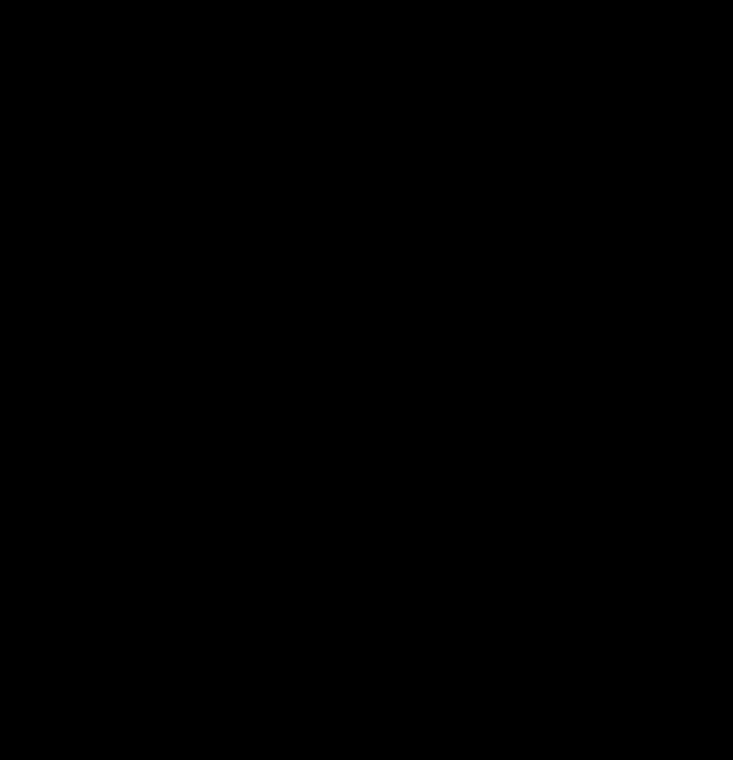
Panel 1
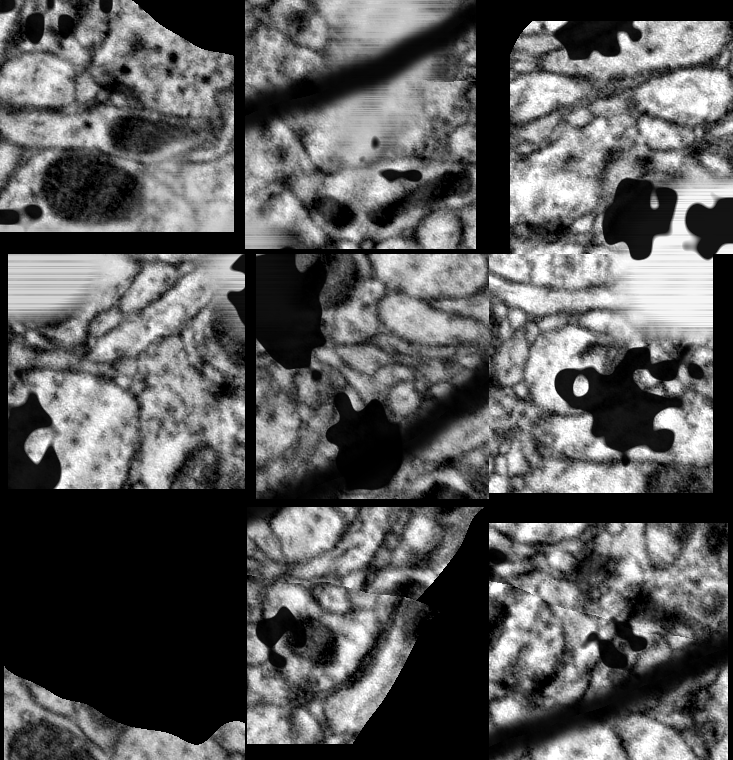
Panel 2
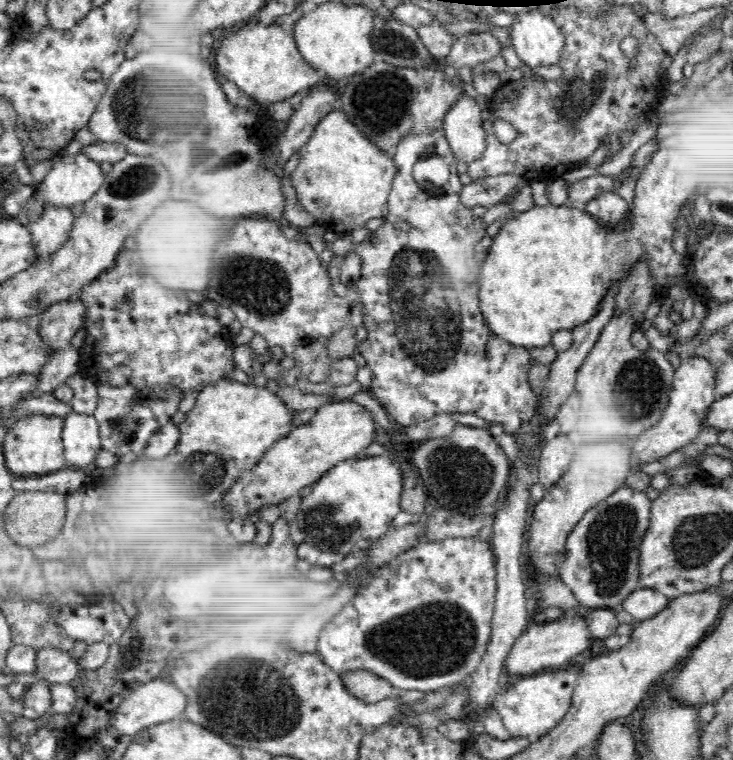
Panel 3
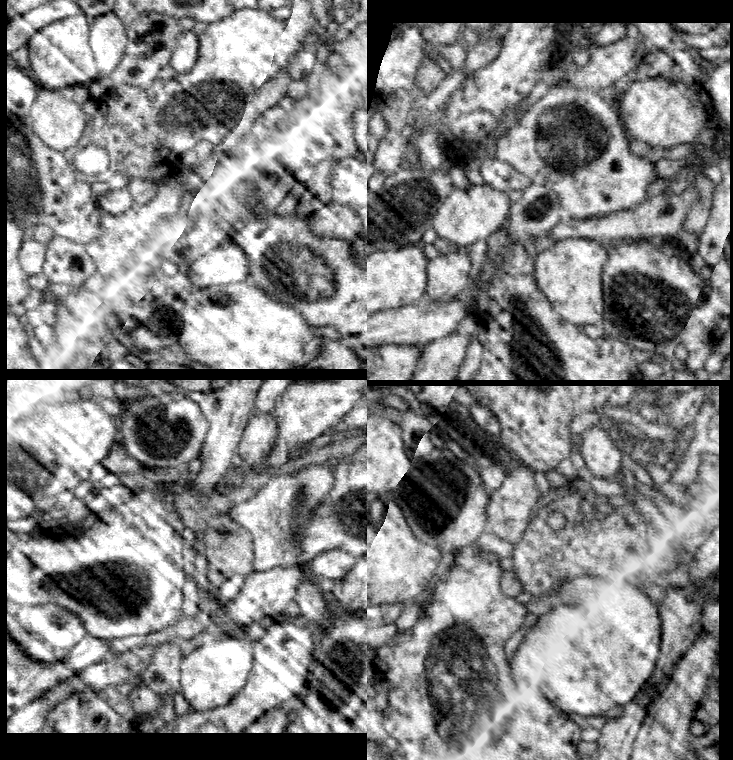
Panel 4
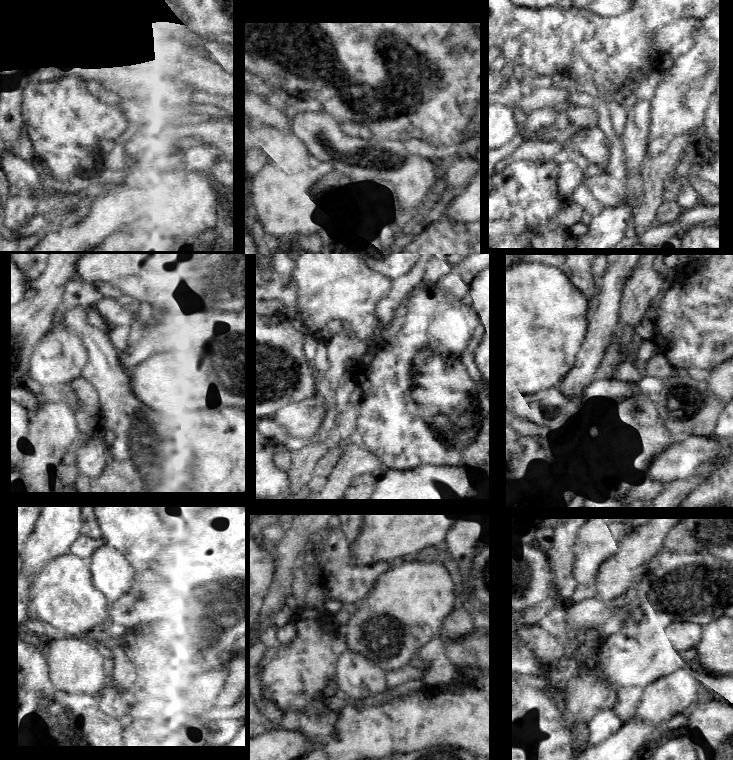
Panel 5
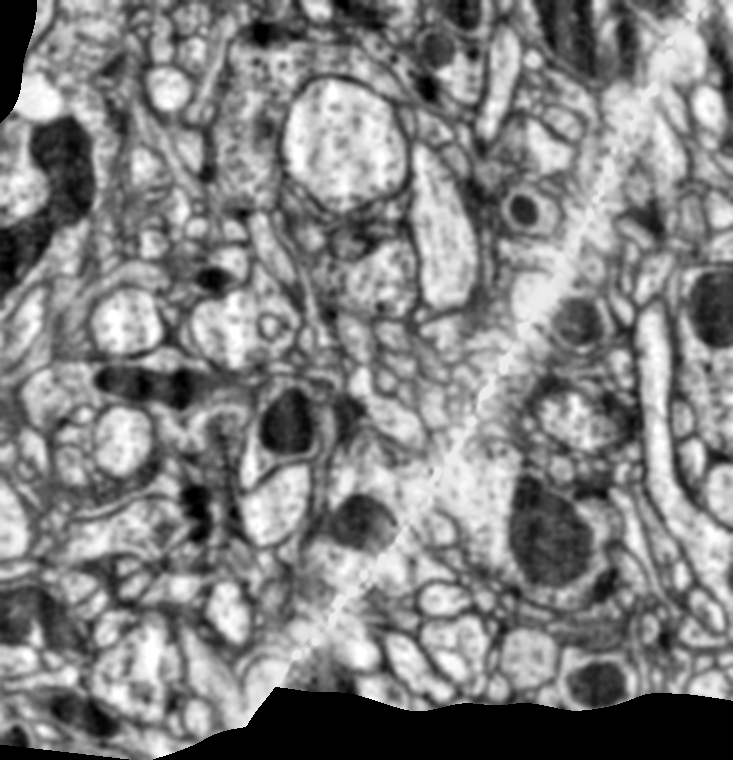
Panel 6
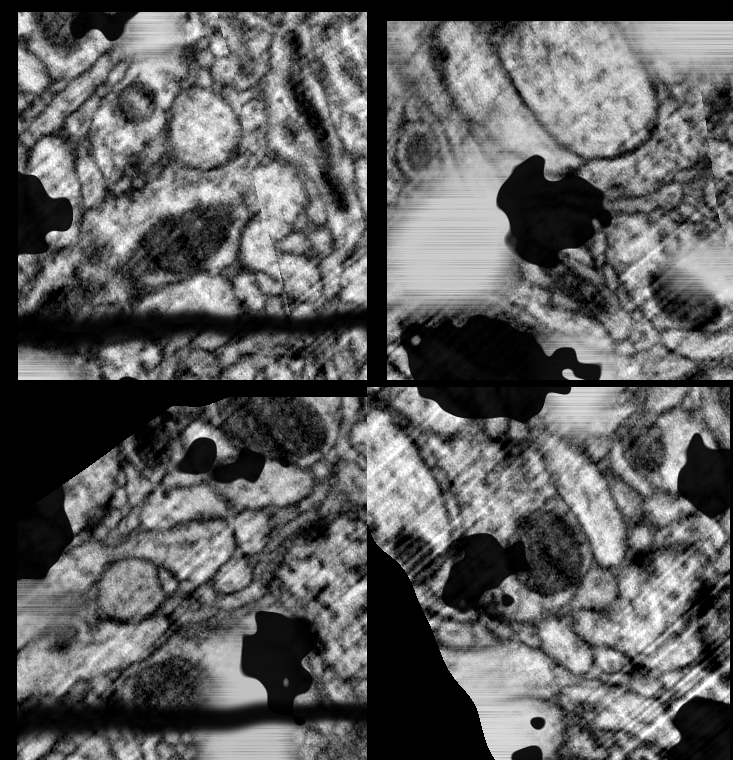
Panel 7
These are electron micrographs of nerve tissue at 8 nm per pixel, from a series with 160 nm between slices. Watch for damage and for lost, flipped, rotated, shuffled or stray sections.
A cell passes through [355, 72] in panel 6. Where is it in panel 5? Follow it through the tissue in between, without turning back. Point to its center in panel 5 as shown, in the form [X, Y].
[514, 214]

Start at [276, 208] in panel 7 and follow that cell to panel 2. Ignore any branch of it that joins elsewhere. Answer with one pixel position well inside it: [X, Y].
[582, 751]

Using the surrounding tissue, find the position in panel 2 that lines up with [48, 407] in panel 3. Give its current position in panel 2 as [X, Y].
[284, 551]

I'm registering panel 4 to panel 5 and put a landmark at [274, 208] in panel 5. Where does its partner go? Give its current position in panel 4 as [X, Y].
[723, 119]

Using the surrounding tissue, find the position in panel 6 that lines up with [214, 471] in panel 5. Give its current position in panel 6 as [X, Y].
[388, 484]

